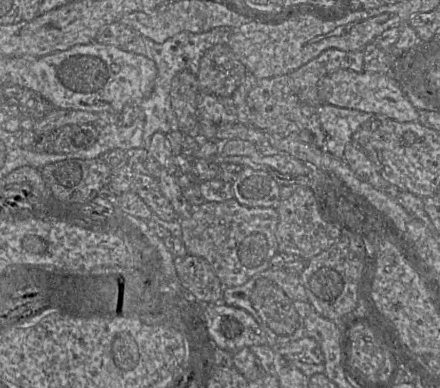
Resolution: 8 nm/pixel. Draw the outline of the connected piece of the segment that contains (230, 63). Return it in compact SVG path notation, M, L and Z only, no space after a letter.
M227 44L214 45L200 61L197 79L202 93L229 97L244 82L246 67Z

